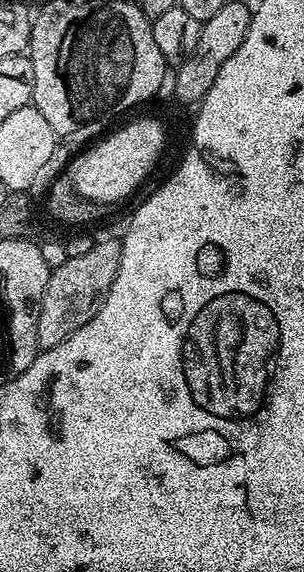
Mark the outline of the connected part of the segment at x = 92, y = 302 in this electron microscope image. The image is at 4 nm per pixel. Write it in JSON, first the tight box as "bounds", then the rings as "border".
{"bounds":[37,238,123,351],"border":[[[100,238],[93,249],[80,253],[78,257],[68,257],[60,268],[51,271],[37,317],[37,341],[42,350],[48,351],[53,349],[53,345],[61,345],[65,337],[77,333],[81,325],[93,321],[105,297],[109,297],[109,289],[113,289],[117,269],[121,269],[122,248],[123,244],[118,238]]]}

